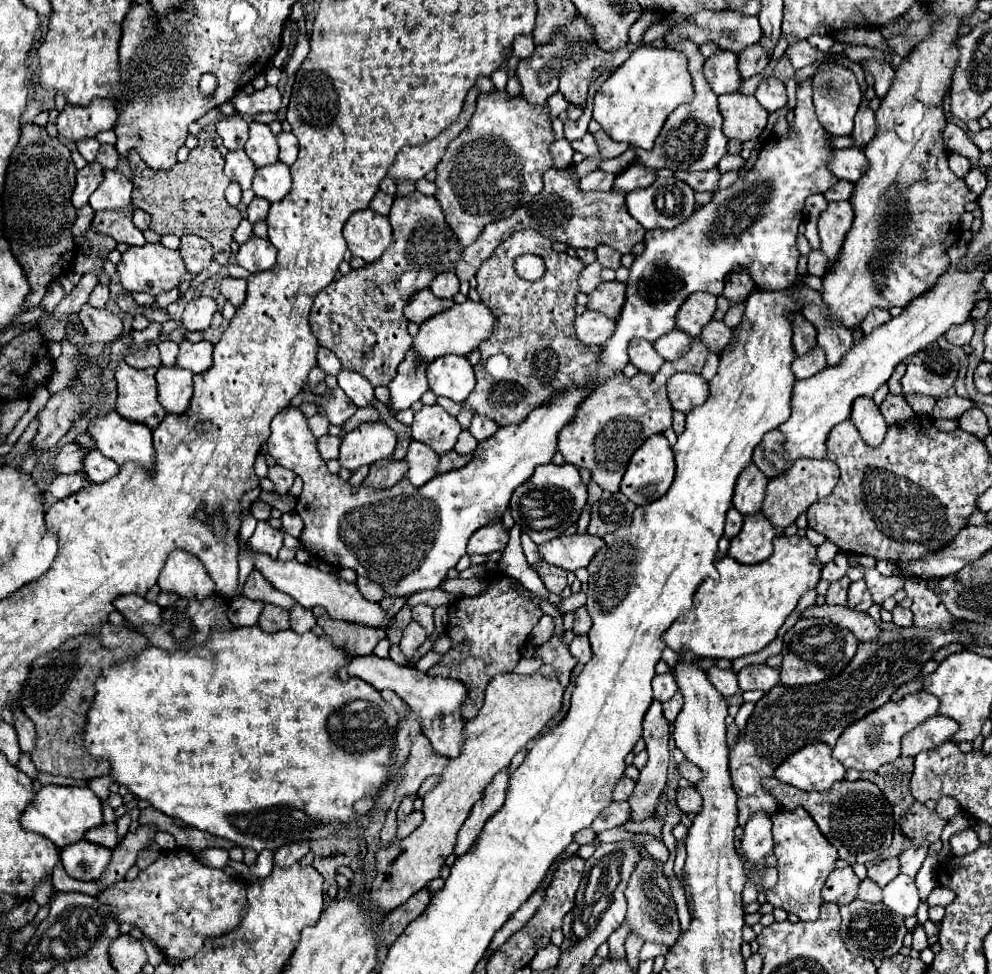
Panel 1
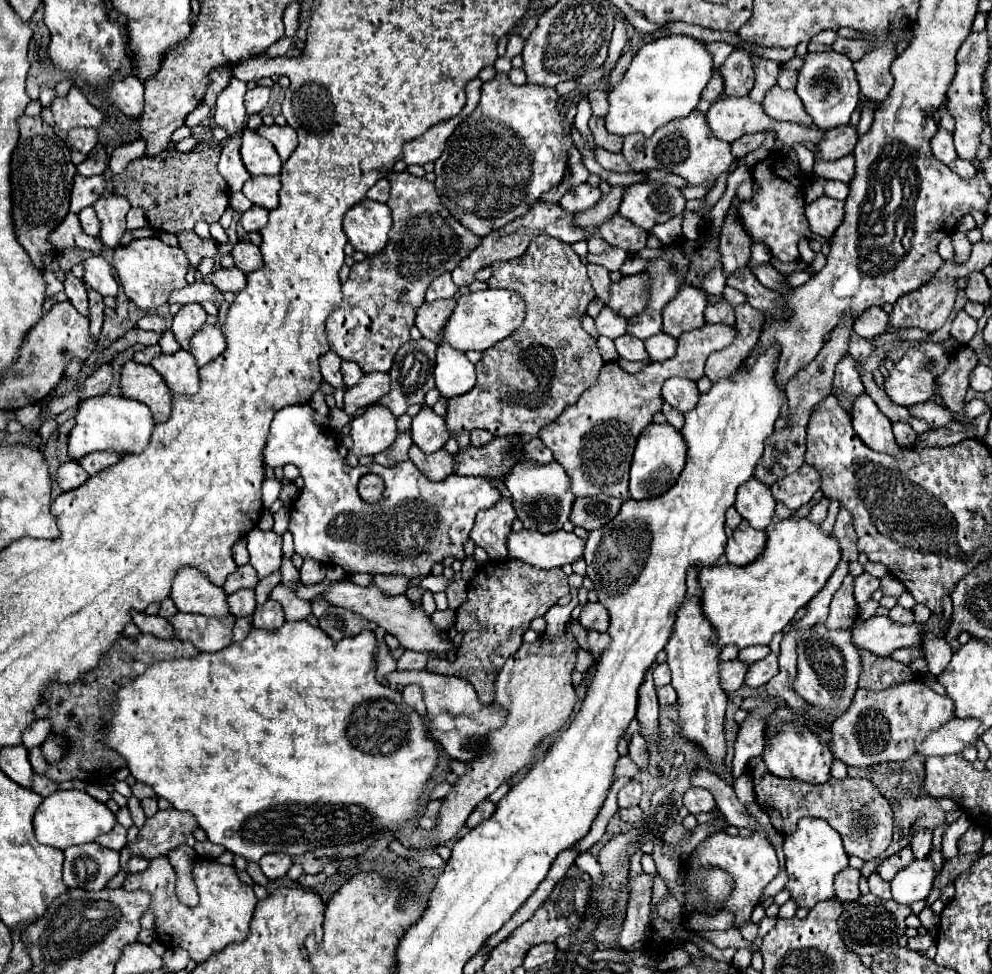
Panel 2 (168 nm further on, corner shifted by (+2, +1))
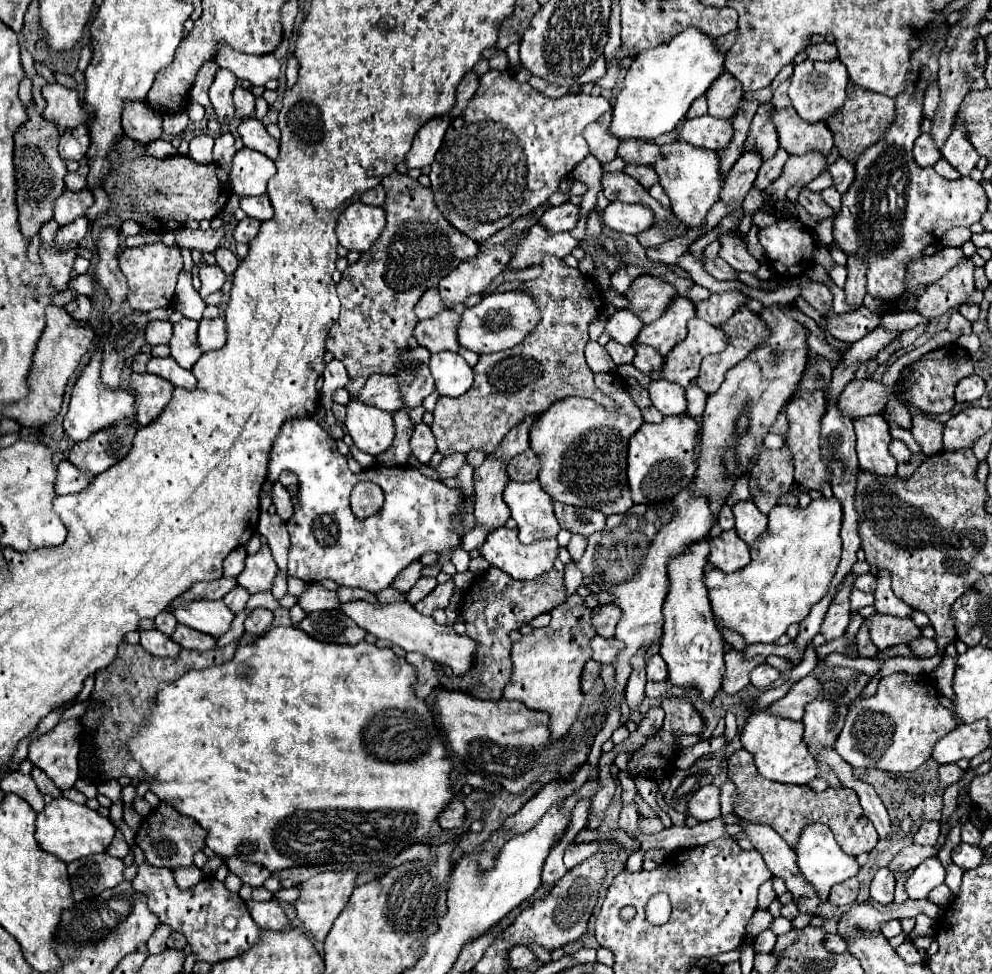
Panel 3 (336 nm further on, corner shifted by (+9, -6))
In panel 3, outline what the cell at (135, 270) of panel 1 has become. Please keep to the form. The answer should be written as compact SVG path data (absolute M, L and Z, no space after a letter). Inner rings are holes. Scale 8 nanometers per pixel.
M149 243L149 245L125 249L117 259L119 259L119 267L129 283L129 293L127 293L125 301L129 303L129 307L133 311L149 313L157 307L171 305L173 293L175 293L175 283L177 283L181 269L183 269L183 259L181 259L179 247L175 247L175 245L167 247L163 243Z

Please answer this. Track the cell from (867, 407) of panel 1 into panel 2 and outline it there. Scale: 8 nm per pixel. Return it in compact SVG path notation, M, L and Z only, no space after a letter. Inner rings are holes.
M862 394L854 402L852 424L856 434L868 448L890 456L896 456L900 452L900 446L894 442L892 422L878 410L876 402L868 394Z

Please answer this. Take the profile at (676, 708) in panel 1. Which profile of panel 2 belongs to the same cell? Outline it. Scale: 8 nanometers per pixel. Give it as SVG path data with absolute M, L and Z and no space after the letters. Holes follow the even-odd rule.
M668 684L668 686L662 686L662 688L656 688L656 694L658 694L658 702L664 706L664 704L668 704L668 706L672 706L672 704L676 704L676 692L674 692L674 688Z

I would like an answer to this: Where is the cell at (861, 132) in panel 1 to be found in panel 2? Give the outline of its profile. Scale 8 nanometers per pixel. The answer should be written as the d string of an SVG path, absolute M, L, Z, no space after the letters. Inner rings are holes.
M842 126L842 128L832 128L830 132L824 132L824 138L816 144L818 152L816 152L816 160L838 160L846 154L850 154L854 150L858 142L858 132L854 126L848 128Z

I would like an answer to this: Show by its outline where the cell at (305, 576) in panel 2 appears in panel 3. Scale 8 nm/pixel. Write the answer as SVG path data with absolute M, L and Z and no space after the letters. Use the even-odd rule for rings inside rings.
M309 583L303 595L299 597L299 605L303 607L305 613L327 611L327 609L335 609L339 605L339 599L335 591L327 591L321 583L313 583L313 585Z

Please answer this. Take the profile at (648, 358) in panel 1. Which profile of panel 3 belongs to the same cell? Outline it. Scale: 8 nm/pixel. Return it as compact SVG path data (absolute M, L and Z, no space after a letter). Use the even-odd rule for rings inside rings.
M609 341L605 345L607 353L611 355L611 359L615 361L615 365L629 365L635 357L635 349L633 345L621 345L621 343L615 343L615 341Z

